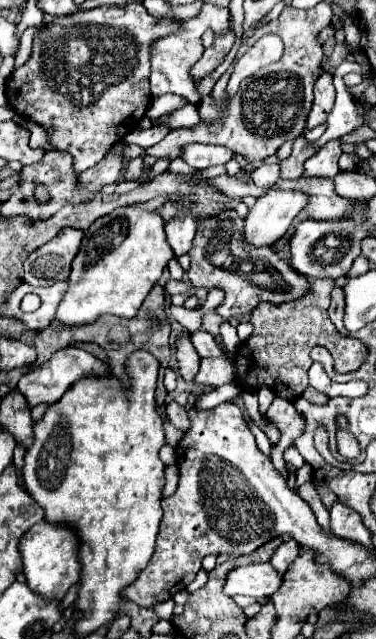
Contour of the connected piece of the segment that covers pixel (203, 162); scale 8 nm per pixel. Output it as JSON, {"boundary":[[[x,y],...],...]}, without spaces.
{"boundary":[[[186,144],[182,148],[180,158],[190,164],[192,168],[204,170],[216,164],[226,164],[234,154],[228,148],[222,146],[210,146],[210,144]]]}

